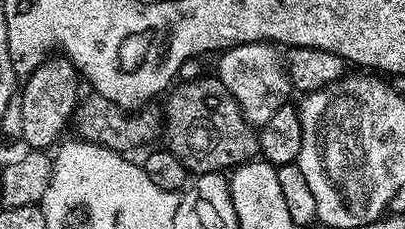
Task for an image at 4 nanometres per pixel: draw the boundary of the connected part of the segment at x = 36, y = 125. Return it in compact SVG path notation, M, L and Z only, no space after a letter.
M50 57L45 60L43 65L39 65L39 69L31 71L19 91L22 107L20 138L23 142L25 141L26 148L45 151L49 149L49 146L52 148L62 138L60 135L64 133L69 118L72 120L78 110L77 83L79 84L77 71L74 69L73 63L64 57Z

